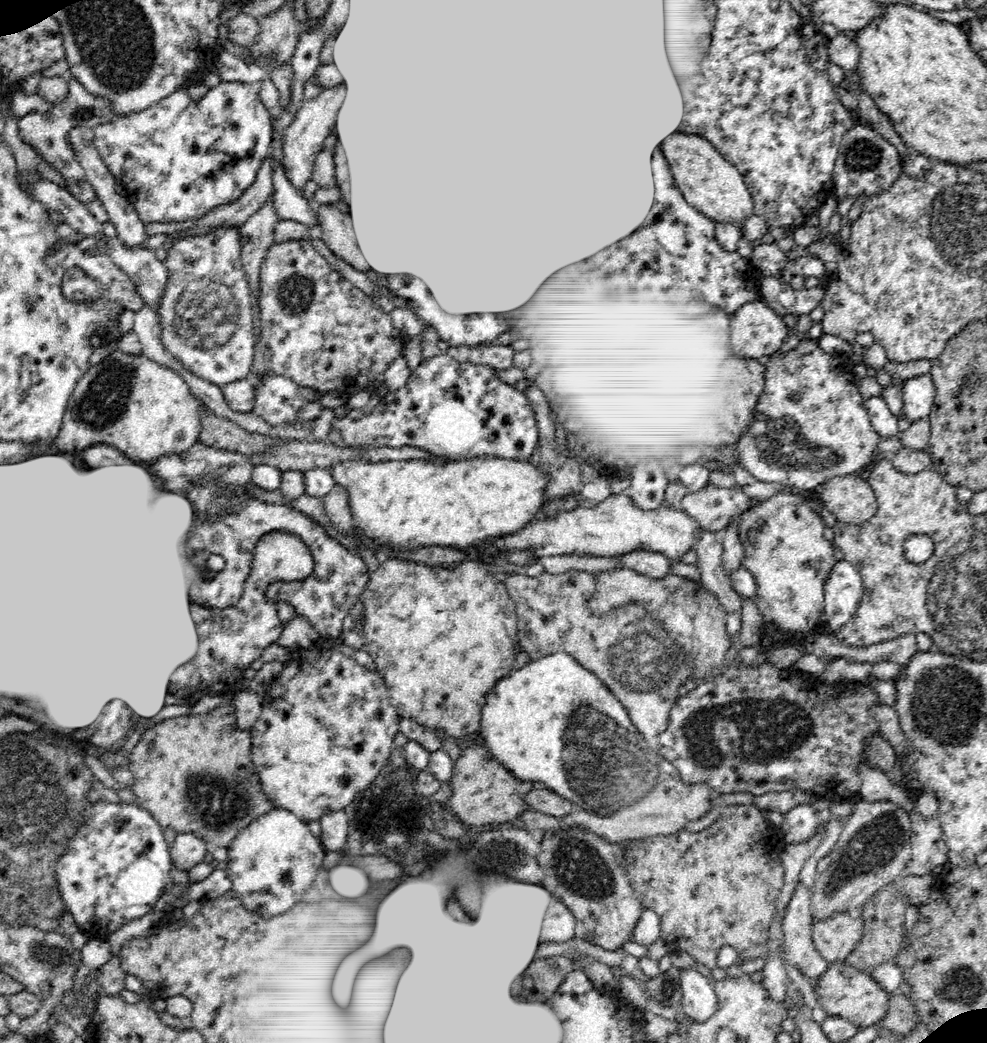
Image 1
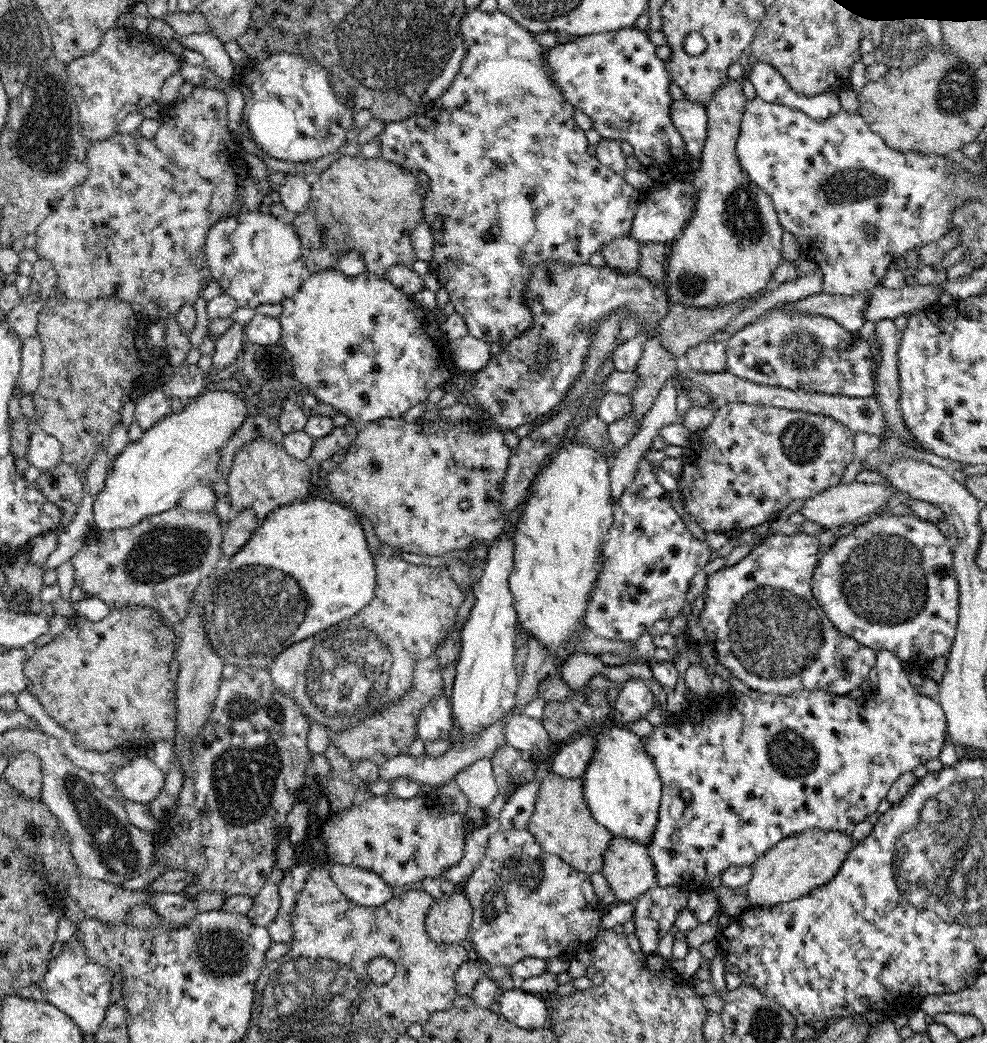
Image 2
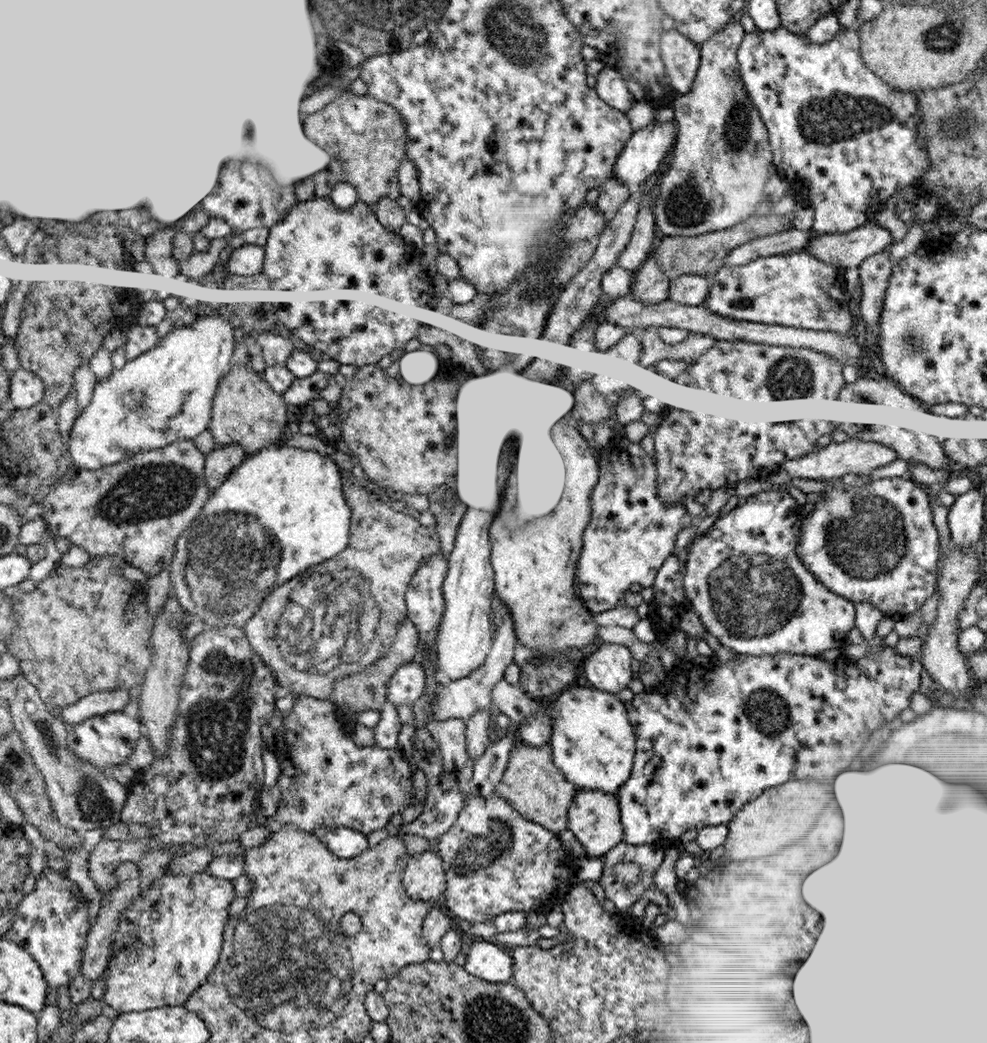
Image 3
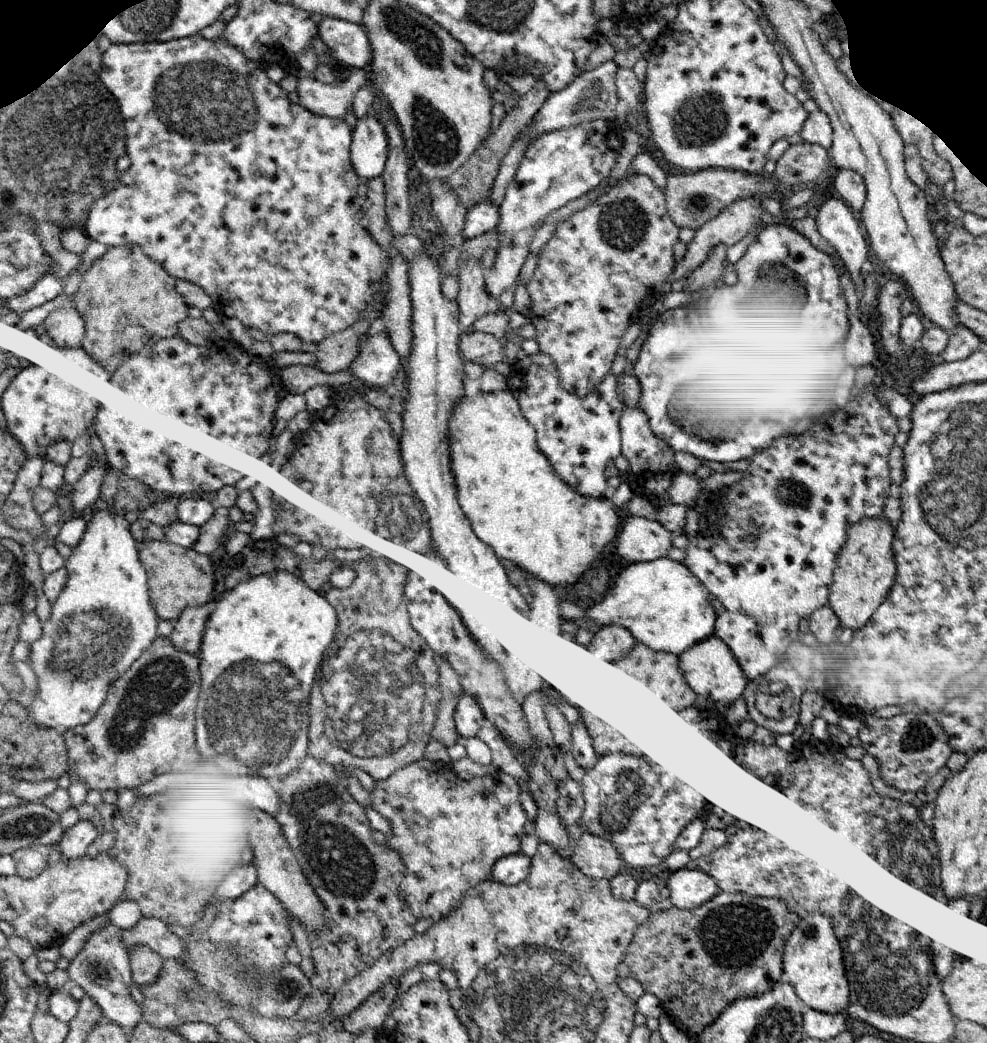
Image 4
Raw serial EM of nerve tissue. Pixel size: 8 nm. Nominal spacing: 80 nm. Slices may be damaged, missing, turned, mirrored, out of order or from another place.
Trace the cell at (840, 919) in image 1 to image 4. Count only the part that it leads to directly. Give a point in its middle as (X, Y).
(147, 965)

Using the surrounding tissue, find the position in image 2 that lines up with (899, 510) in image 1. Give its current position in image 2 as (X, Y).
(421, 961)

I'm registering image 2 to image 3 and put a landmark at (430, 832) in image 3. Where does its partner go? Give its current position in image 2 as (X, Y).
(459, 879)

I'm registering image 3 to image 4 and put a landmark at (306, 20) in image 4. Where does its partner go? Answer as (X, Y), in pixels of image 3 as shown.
(655, 23)

